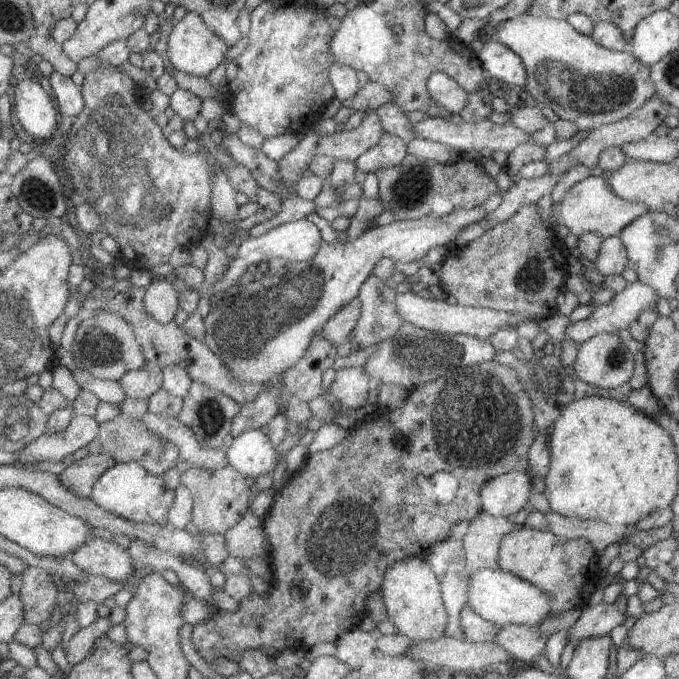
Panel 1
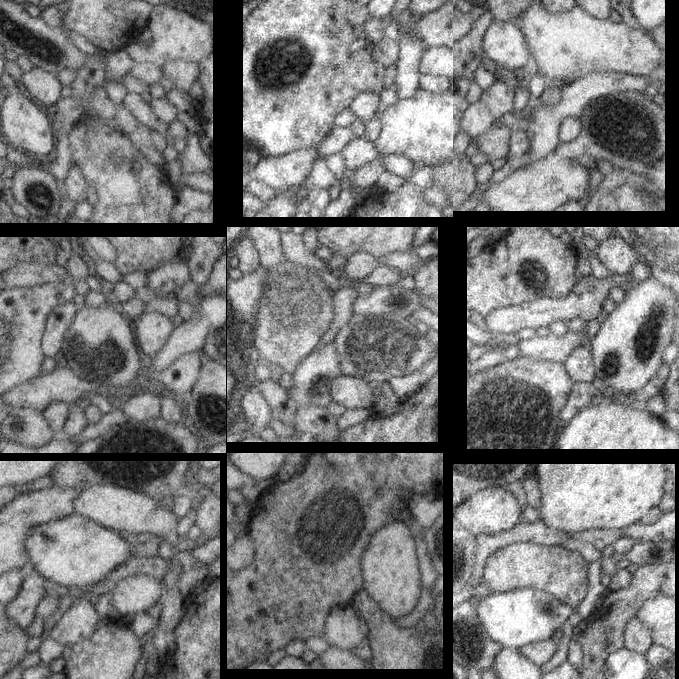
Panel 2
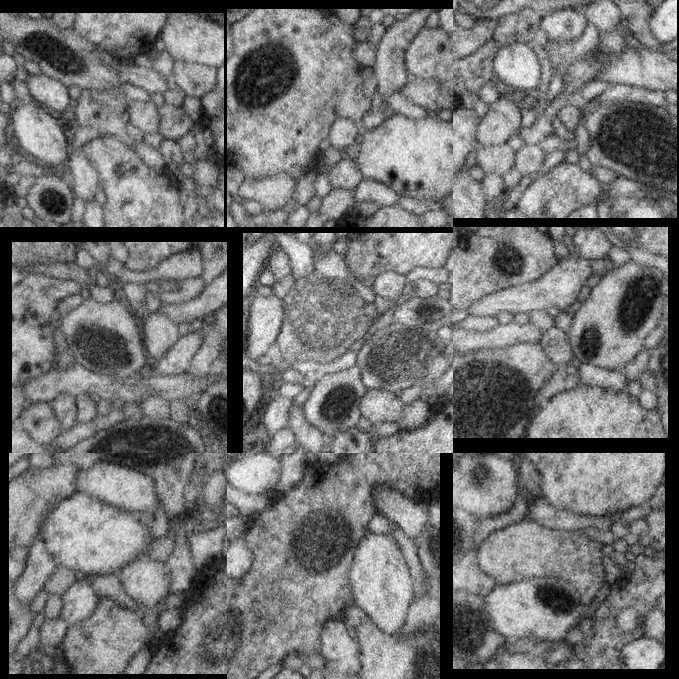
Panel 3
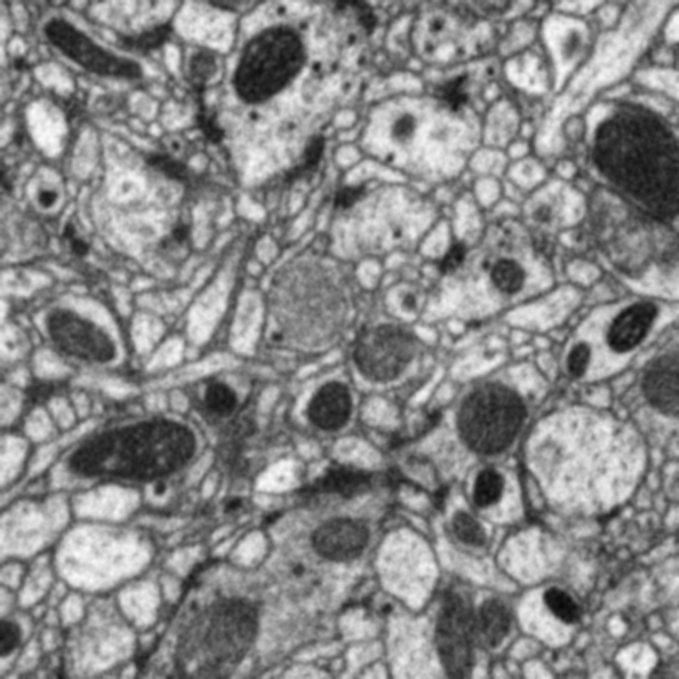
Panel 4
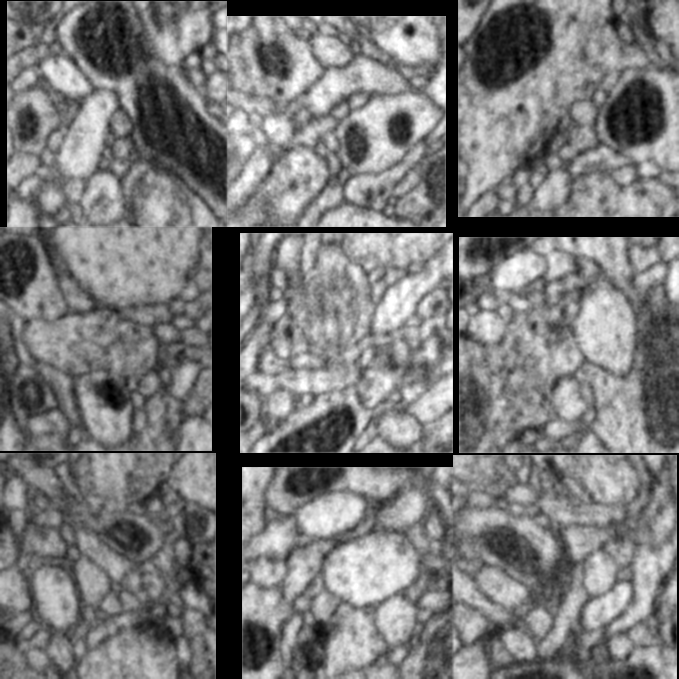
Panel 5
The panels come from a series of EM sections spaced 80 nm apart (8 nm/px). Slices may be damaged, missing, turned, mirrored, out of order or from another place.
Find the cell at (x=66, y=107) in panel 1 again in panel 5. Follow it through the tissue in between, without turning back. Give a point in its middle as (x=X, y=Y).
(x=41, y=542)

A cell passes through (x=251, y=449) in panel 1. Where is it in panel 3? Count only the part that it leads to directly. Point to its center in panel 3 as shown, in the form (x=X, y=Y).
(x=252, y=472)

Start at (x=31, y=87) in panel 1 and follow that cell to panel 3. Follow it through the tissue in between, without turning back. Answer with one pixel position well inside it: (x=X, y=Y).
(x=37, y=133)

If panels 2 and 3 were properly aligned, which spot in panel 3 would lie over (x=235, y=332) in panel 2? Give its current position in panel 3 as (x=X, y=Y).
(x=262, y=349)

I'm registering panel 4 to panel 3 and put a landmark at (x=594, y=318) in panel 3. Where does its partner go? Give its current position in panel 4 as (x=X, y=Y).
(x=584, y=341)

